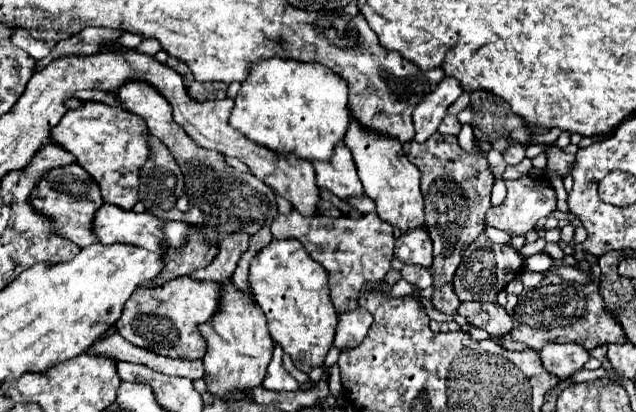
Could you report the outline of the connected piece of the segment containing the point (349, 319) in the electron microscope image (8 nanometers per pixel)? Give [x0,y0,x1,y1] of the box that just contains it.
[335,307,371,351]

